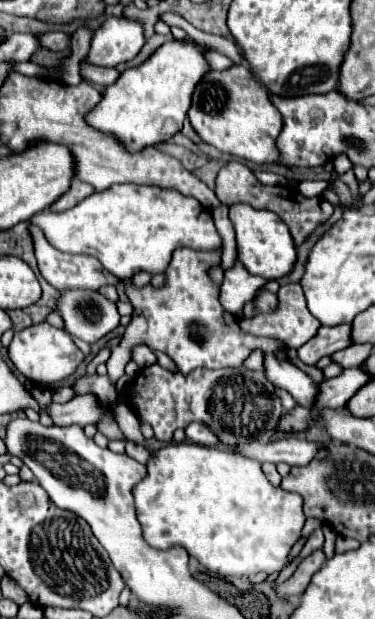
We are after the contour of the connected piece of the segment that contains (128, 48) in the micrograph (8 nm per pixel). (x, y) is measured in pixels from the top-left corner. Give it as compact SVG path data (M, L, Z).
M107 18L103 26L93 34L91 48L85 62L91 66L111 68L129 58L135 58L145 44L143 28L129 18Z

